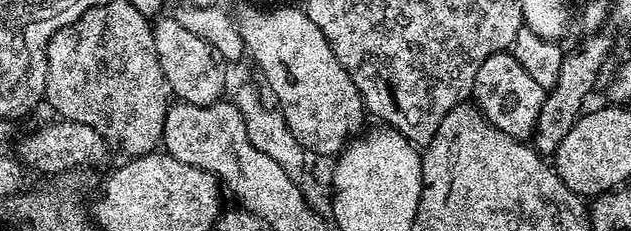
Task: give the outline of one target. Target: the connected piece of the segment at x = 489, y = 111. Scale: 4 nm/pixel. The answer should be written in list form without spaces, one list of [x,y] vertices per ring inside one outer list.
[[[510,53],[485,59],[474,77],[472,100],[474,99],[473,106],[477,114],[495,132],[514,141],[526,141],[522,139],[528,138],[529,135],[531,138],[535,134],[543,98],[544,89],[532,81],[522,63]]]

